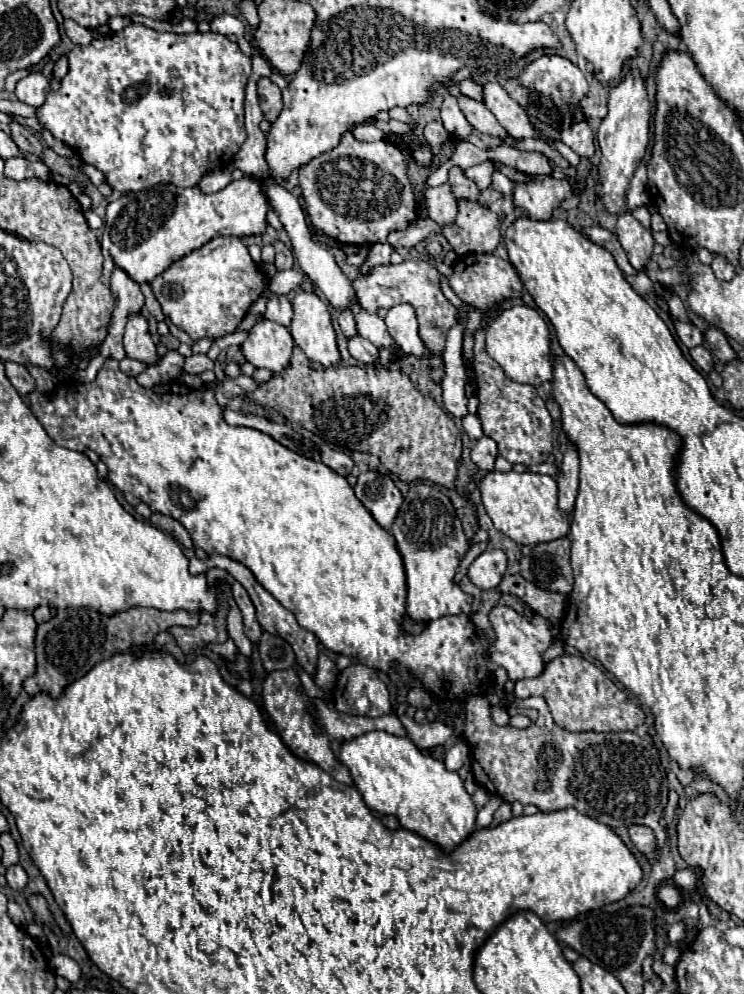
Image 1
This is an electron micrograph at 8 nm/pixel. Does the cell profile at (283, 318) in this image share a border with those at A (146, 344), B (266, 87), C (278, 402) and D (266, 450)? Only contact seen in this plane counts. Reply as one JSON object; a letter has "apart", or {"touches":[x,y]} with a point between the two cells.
{"A":"apart","B":"apart","C":"apart","D":"apart"}

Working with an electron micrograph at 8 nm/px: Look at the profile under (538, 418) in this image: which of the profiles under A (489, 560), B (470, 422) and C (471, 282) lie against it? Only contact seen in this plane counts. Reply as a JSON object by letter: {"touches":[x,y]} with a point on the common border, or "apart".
{"A":"apart","B":{"touches":[480,423]},"C":{"touches":[473,344]}}

